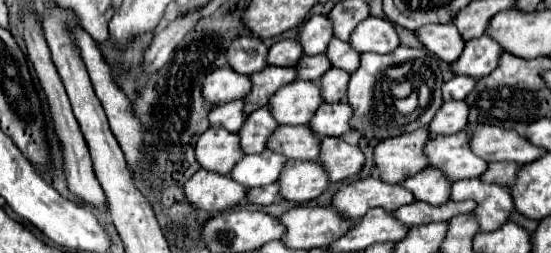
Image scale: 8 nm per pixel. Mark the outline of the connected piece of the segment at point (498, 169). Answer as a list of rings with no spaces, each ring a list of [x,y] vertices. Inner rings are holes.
[[[491,162],[487,172],[483,174],[483,180],[489,184],[501,184],[501,186],[513,186],[517,182],[517,174],[519,174],[521,166],[515,162],[507,162],[507,164],[499,164],[499,162]]]

